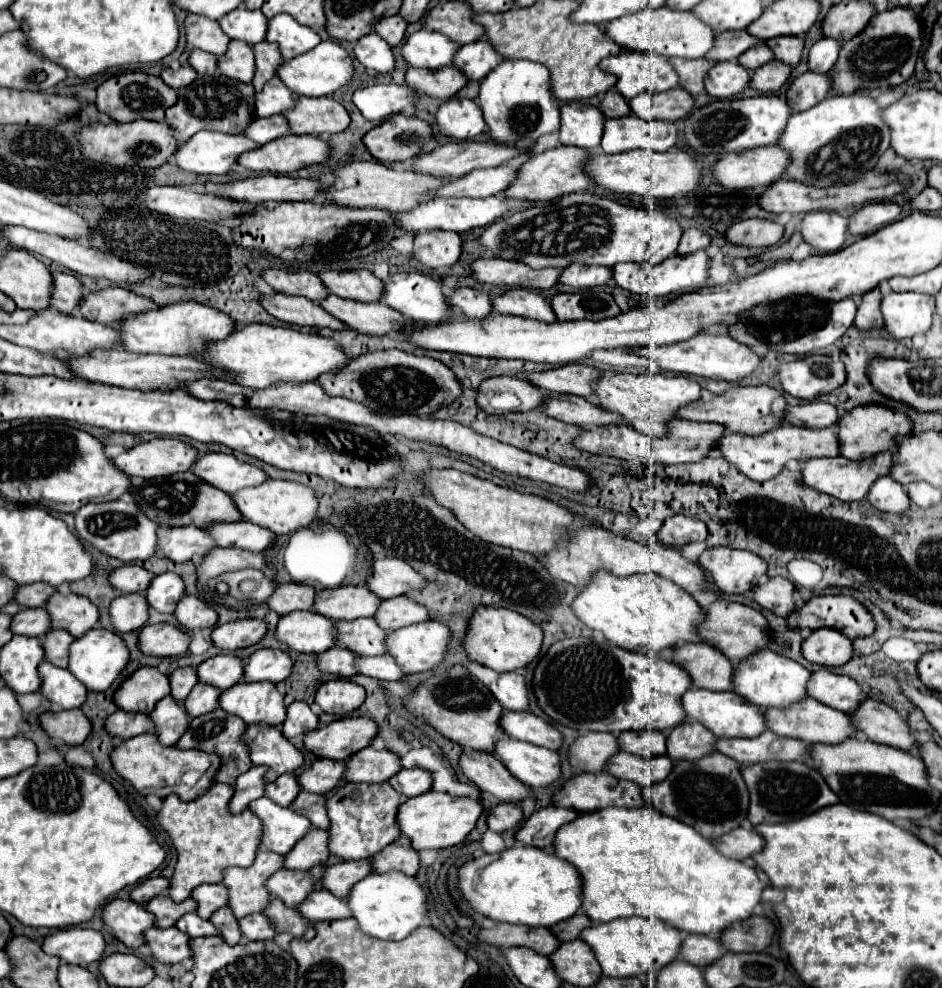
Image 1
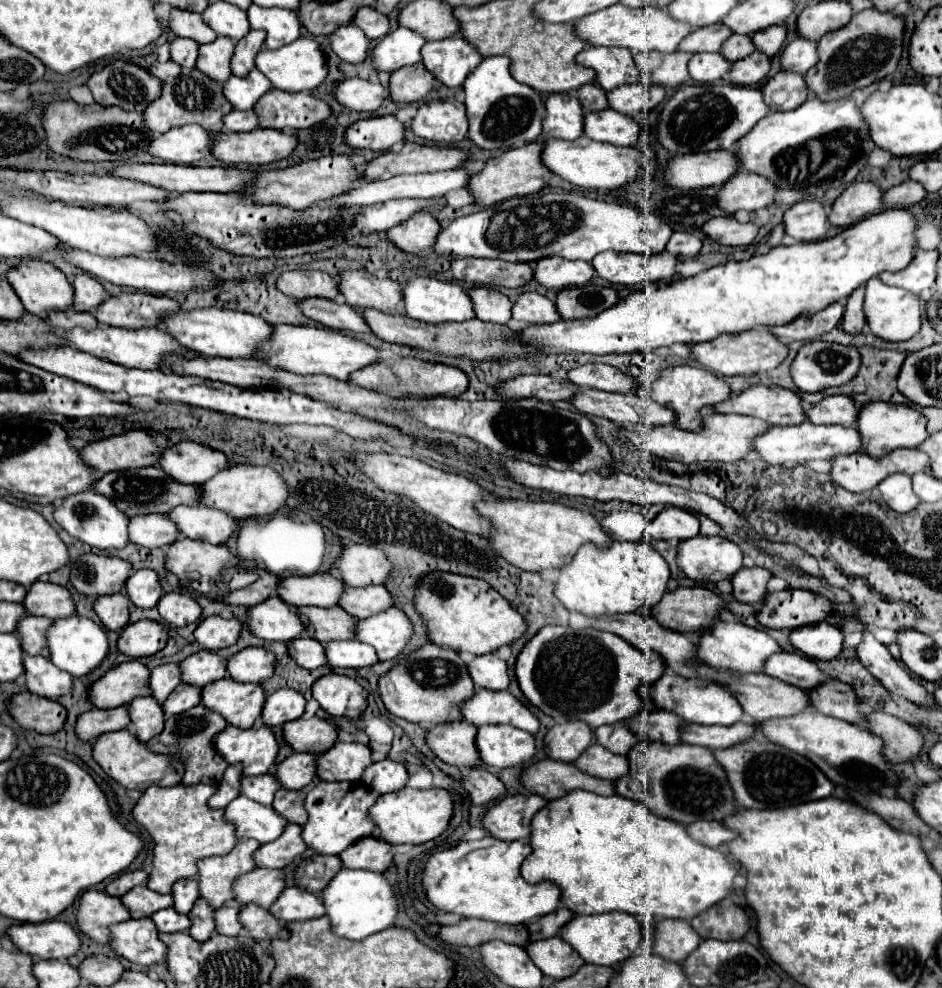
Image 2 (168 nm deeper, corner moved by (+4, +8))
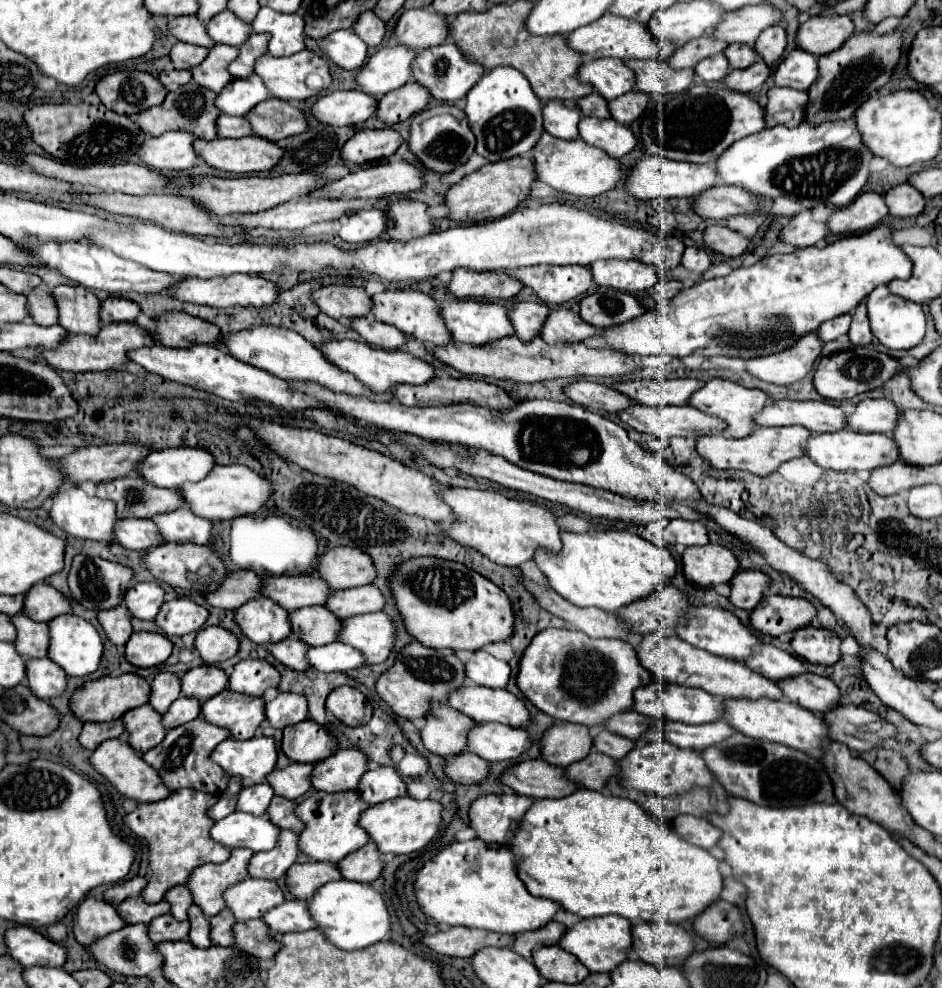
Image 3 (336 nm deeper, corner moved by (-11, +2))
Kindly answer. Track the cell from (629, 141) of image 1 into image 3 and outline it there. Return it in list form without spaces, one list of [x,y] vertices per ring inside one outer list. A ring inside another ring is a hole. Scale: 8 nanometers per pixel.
[[[584,116],[578,126],[578,136],[590,146],[596,146],[610,154],[610,158],[622,158],[636,146],[636,136],[624,124],[614,122],[612,118],[600,120],[594,116]]]

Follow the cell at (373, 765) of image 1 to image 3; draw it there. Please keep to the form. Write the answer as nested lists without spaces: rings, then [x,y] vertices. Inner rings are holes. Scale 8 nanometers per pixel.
[[[358,748],[336,750],[324,762],[316,762],[312,770],[312,788],[322,792],[354,790],[360,774],[366,772],[366,756]]]

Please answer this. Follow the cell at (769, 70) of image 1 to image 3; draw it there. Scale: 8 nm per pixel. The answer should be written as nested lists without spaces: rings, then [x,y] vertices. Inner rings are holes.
[[[758,60],[750,68],[730,70],[728,78],[724,78],[724,84],[736,92],[750,94],[750,92],[758,92],[768,76],[770,76],[770,68],[762,60]]]

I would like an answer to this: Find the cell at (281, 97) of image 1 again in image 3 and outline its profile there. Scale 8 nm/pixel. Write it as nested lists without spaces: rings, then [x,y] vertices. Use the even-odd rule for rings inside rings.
[[[250,74],[248,78],[234,78],[216,96],[216,108],[228,116],[244,116],[252,110],[252,106],[266,100],[268,96],[270,94],[264,82],[256,74]]]

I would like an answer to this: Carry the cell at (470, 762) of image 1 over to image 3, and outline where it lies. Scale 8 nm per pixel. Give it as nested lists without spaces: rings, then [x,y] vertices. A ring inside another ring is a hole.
[[[432,702],[432,714],[424,718],[420,738],[430,752],[446,758],[466,750],[466,734],[470,726],[472,718],[466,714],[452,710],[448,704],[440,706],[438,702]]]

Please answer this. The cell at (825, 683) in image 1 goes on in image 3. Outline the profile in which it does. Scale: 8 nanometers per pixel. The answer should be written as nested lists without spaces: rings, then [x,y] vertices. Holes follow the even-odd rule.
[[[772,644],[760,646],[760,650],[756,650],[756,654],[752,654],[752,658],[748,658],[746,666],[756,670],[758,674],[762,674],[768,680],[784,680],[784,678],[808,672],[796,656],[776,648]]]

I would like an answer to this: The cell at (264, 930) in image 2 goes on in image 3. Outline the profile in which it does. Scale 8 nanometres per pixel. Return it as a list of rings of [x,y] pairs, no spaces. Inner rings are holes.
[[[248,920],[248,922],[236,922],[232,926],[234,934],[234,946],[258,960],[270,960],[276,952],[274,940],[270,938],[270,930],[262,920]]]

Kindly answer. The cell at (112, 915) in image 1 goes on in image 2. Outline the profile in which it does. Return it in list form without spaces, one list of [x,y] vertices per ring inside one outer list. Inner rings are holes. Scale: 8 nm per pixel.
[[[89,890],[85,892],[85,896],[81,896],[79,902],[81,902],[77,910],[79,930],[101,944],[109,942],[111,924],[129,920],[129,910],[121,906],[121,898],[109,896],[107,892]]]

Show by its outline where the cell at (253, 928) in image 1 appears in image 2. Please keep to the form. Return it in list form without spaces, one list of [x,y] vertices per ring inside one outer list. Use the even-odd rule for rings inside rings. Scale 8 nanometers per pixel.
[[[231,900],[223,904],[219,910],[215,910],[215,920],[217,920],[217,932],[225,936],[239,936],[243,932],[241,922],[237,920],[237,912],[243,906],[237,904],[237,900]]]

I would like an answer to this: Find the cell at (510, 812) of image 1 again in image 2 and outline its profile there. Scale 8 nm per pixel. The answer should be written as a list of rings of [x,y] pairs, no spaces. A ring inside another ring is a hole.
[[[483,766],[469,770],[469,778],[463,780],[463,786],[471,796],[471,802],[475,806],[483,806],[483,808],[491,806],[493,802],[503,798],[507,792],[503,782],[497,776],[489,774]]]

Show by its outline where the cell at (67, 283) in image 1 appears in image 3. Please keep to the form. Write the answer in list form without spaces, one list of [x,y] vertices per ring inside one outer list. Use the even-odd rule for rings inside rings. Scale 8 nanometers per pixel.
[[[116,296],[116,298],[108,298],[108,300],[102,302],[100,320],[102,320],[102,324],[112,324],[112,322],[136,322],[138,314],[140,314],[140,304]]]

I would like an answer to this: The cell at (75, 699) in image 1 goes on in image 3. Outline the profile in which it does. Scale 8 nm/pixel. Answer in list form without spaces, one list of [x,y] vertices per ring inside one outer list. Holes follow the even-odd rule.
[[[50,658],[26,660],[26,678],[32,694],[42,700],[60,696],[66,690],[66,672]]]

